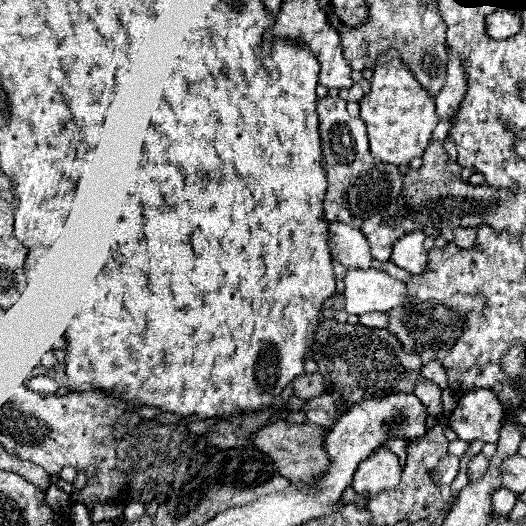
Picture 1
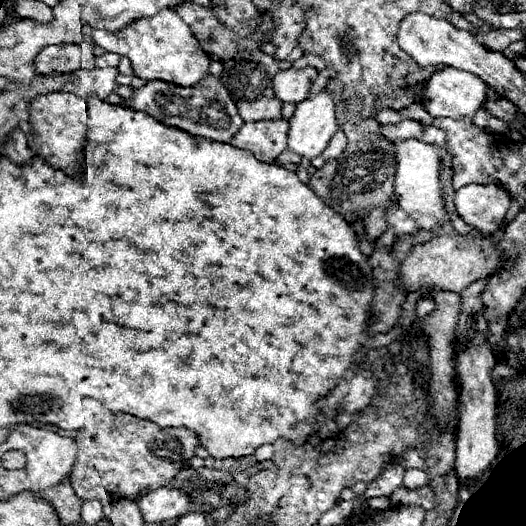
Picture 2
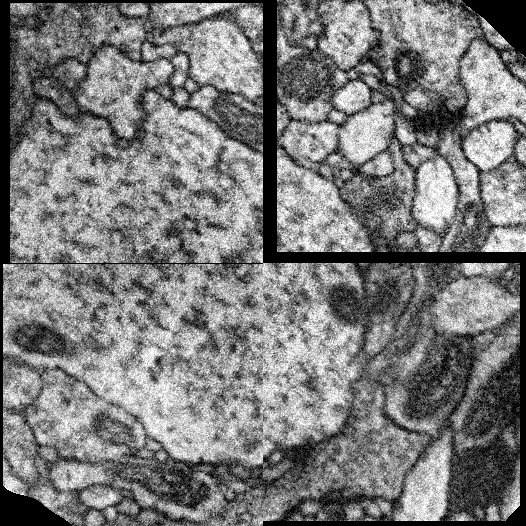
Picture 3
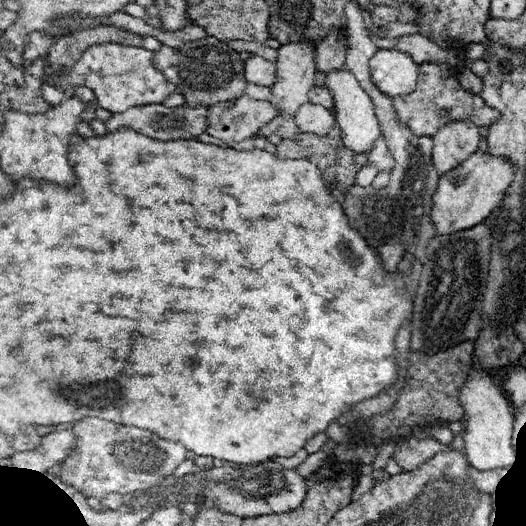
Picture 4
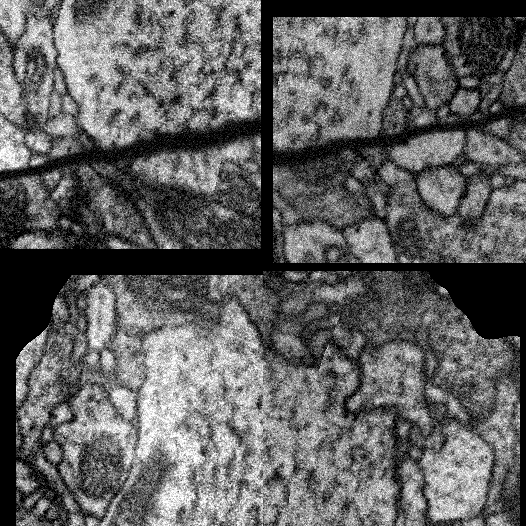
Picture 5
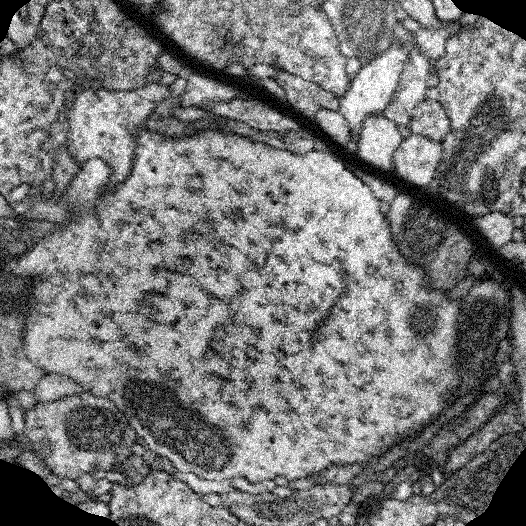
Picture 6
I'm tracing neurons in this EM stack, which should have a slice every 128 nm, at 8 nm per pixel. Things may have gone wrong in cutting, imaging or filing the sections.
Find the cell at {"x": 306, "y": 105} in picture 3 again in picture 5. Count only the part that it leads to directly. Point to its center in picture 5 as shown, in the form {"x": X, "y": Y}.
{"x": 476, "y": 39}

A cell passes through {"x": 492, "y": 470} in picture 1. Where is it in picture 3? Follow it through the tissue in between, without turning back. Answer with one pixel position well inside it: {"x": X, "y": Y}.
{"x": 493, "y": 92}

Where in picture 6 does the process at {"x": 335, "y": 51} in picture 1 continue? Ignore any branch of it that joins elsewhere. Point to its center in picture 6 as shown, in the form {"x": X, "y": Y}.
{"x": 103, "y": 122}

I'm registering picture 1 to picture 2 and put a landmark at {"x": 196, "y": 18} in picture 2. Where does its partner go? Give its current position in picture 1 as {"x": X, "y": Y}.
{"x": 436, "y": 141}

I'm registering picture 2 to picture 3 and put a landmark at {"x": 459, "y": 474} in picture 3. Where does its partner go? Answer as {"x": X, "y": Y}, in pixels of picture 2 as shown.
{"x": 507, "y": 414}

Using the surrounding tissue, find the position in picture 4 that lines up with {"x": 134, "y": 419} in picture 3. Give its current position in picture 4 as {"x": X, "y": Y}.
{"x": 174, "y": 436}

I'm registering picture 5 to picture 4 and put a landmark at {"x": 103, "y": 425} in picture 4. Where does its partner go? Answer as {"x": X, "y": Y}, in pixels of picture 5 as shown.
{"x": 132, "y": 445}

